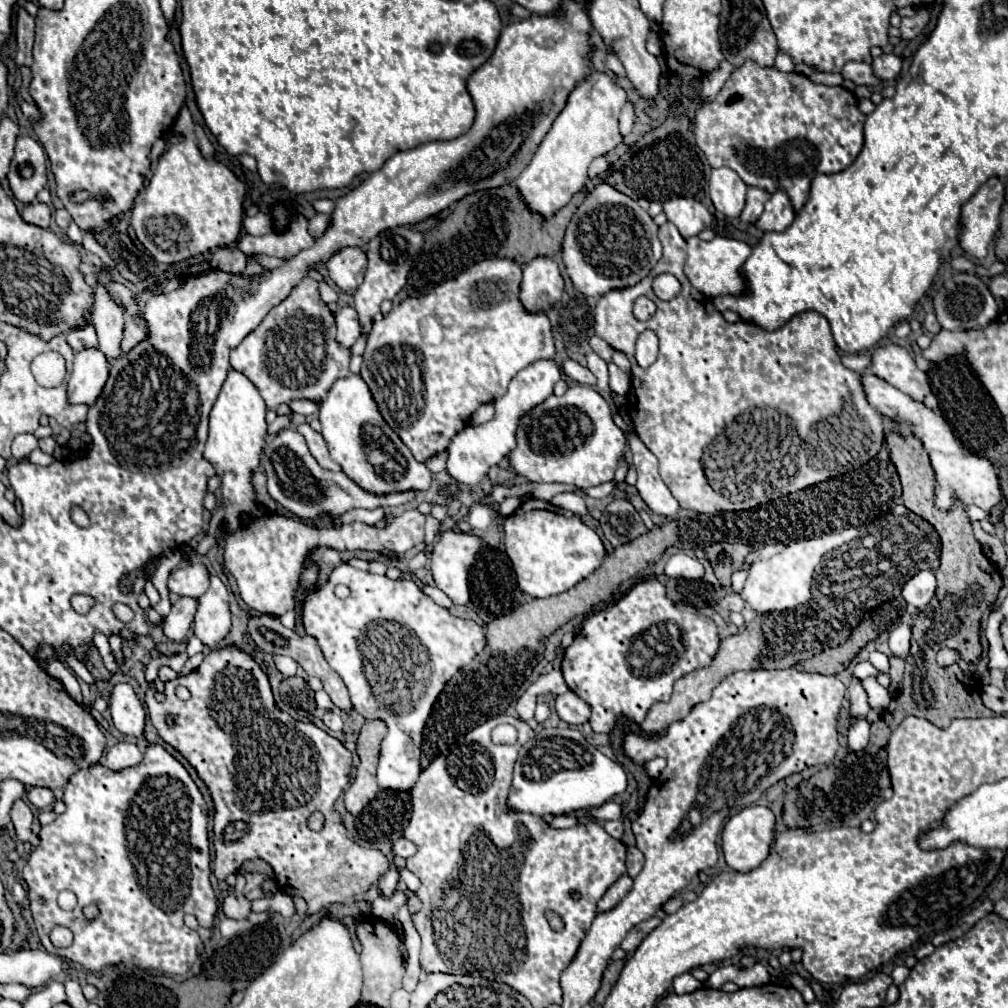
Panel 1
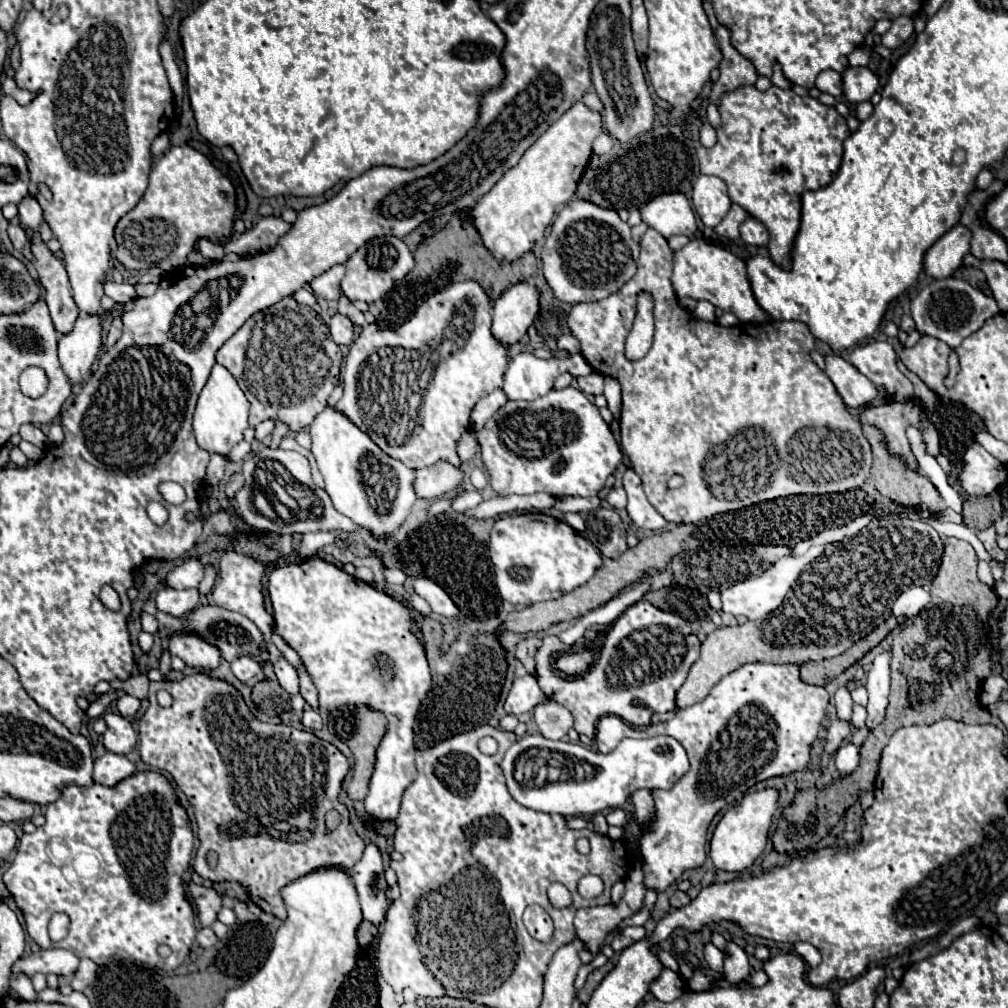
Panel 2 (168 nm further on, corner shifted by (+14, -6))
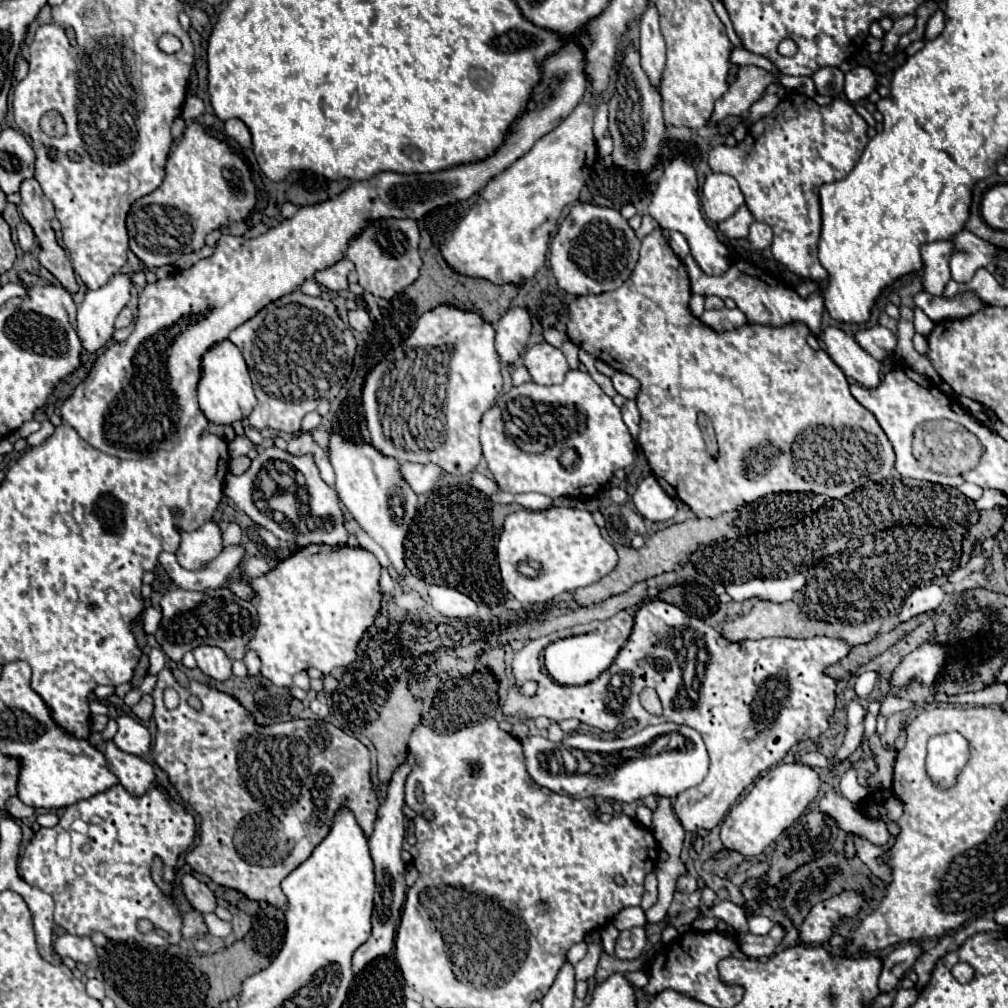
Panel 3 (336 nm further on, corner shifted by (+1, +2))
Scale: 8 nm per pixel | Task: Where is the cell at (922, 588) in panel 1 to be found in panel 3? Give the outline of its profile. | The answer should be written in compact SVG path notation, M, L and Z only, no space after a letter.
M928 585L928 587L916 589L916 591L906 599L906 603L904 603L898 619L900 619L900 621L908 621L908 619L914 617L914 615L934 611L934 609L942 603L944 595L946 595L946 593L944 593L942 587L938 587L938 585Z

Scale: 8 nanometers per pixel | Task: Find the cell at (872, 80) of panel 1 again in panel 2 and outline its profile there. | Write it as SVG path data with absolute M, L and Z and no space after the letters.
M827 69L825 73L819 73L817 75L817 81L815 81L815 87L819 89L819 91L825 91L825 93L829 93L829 95L833 95L833 97L841 97L841 75L837 73L837 71L831 71L831 69Z

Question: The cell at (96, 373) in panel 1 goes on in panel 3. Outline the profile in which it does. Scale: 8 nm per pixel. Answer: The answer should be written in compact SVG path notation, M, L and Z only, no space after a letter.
M124 273L114 275L102 289L86 291L84 301L78 305L78 317L76 317L76 333L80 337L86 355L94 355L102 347L106 347L106 343L114 335L114 319L126 307L128 301L130 301L130 277Z

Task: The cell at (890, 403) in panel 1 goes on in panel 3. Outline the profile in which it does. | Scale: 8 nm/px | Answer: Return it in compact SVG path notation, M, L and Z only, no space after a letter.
M838 327L824 329L824 349L832 357L832 361L846 373L846 377L852 377L862 387L878 387L882 365L866 353L854 337L846 335Z

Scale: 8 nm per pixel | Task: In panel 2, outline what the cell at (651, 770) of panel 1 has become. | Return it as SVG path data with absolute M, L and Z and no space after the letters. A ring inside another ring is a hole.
M527 735L505 753L501 769L507 779L507 789L517 803L535 811L567 817L617 809L635 789L671 789L689 771L689 759L683 745L669 735L623 739L611 753L591 751L567 741L549 741L541 735ZM555 761L561 763L559 767L571 765L567 781L547 781L547 767Z

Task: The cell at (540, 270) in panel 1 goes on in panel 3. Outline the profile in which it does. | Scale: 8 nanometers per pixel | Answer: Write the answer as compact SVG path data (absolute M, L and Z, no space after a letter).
M526 307L508 309L496 327L496 351L502 365L514 363L526 349L528 337L532 333L532 317Z

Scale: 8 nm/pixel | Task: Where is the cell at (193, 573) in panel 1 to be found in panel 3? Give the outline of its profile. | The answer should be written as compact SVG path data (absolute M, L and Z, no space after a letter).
M214 521L192 533L182 533L182 545L176 551L178 563L188 571L198 571L216 559L222 551L222 533Z

